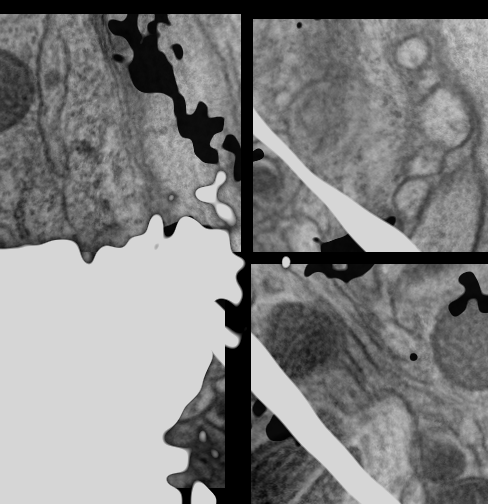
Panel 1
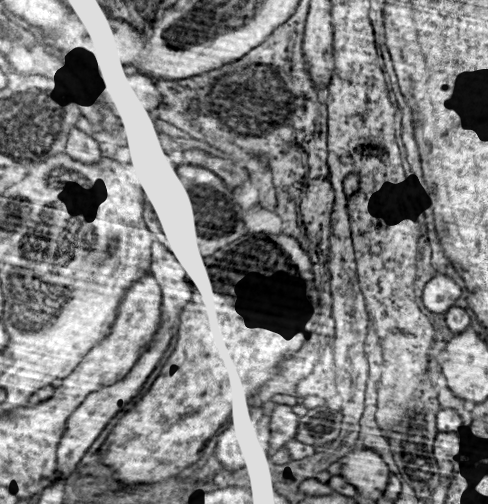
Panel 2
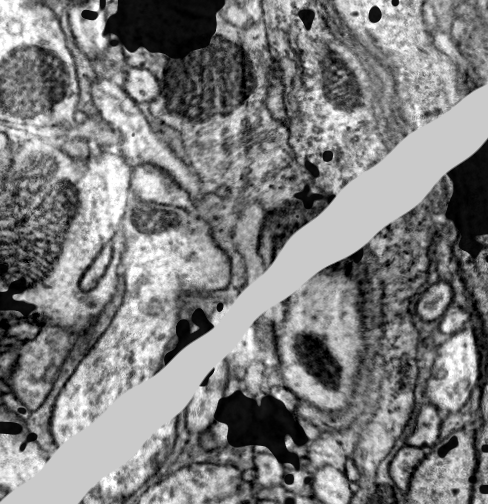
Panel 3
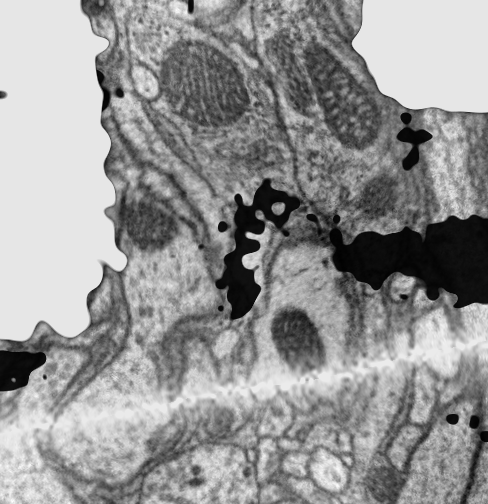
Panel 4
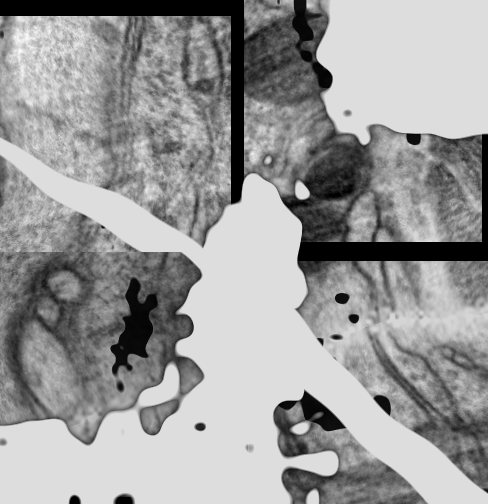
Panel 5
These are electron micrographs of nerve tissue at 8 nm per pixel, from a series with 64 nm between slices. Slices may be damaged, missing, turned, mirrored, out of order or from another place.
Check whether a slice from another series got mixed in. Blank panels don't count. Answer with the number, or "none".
none

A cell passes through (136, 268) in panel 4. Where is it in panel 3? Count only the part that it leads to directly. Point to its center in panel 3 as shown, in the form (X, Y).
(170, 254)

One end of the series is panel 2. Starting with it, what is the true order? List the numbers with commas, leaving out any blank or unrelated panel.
2, 5, 1, 3, 4

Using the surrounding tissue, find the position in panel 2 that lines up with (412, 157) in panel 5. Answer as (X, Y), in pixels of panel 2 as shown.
(114, 214)

